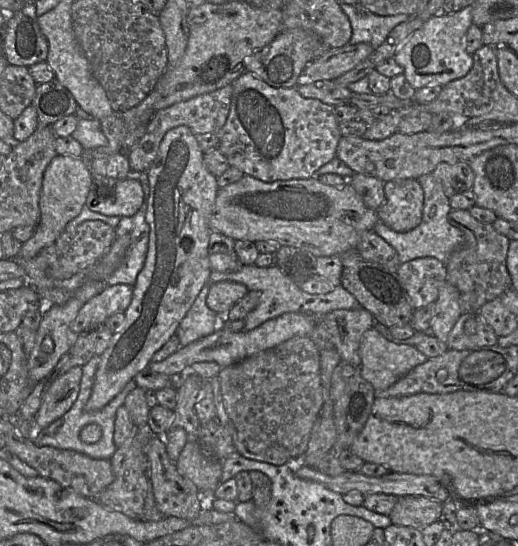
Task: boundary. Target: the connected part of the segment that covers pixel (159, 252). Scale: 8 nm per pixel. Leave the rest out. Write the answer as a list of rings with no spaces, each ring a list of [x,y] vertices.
[[[186,126],[169,130],[164,136],[157,157],[148,169],[150,195],[146,221],[150,227],[149,245],[143,269],[133,285],[133,297],[125,310],[125,321],[121,329],[114,333],[108,348],[99,356],[99,365],[85,411],[103,409],[112,401],[133,378],[152,363],[153,355],[176,335],[184,319],[202,288],[209,283],[212,273],[209,255],[209,239],[212,232],[210,217],[215,204],[219,186],[217,177],[204,166],[203,152],[197,136]]]

